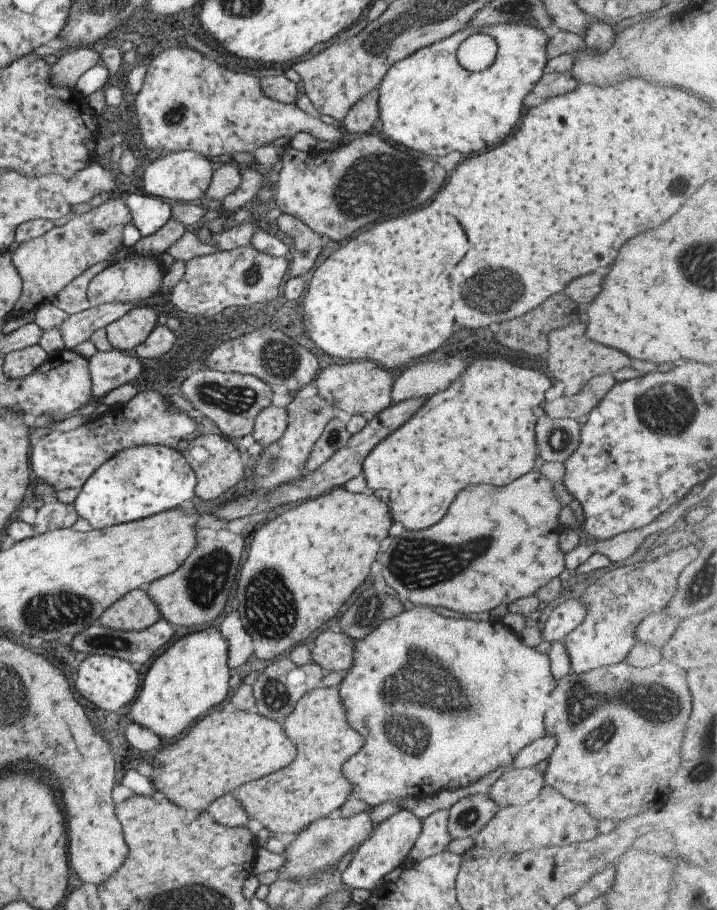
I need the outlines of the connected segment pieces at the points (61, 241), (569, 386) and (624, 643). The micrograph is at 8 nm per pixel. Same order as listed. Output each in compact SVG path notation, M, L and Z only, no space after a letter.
M108 198L85 214L72 217L64 225L51 227L45 234L18 244L11 256L5 256L9 257L16 268L22 284L12 311L13 316L30 310L35 312L39 307L50 304L50 300L54 299L70 280L93 264L109 258L122 246L121 232L123 226L129 223L131 217L127 203L119 198Z
M573 323L548 332L548 354L545 364L550 377L563 385L562 394L566 397L574 395L590 378L611 375L631 364L631 360L623 352L587 339L584 328L585 326Z
M700 546L673 548L665 554L605 572L586 588L580 588L585 609L581 622L562 638L567 651L570 672L574 675L620 663L635 644L634 630L650 614L665 608L674 595L681 570L698 555Z

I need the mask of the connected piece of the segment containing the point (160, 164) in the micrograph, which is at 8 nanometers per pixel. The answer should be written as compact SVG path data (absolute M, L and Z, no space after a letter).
M175 151L165 153L165 156L147 164L141 176L141 184L149 196L165 198L168 203L187 203L204 196L213 174L216 174L215 171L203 155L193 151Z

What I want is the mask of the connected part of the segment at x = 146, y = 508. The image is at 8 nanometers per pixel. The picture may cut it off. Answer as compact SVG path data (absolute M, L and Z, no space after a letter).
M157 445L134 446L116 452L110 459L102 462L80 486L72 505L76 515L85 518L91 528L102 529L179 507L183 500L190 500L193 496L195 485L196 476L180 449Z

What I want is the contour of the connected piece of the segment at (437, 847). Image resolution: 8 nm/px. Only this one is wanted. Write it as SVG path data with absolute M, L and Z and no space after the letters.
M447 809L431 812L420 823L419 836L408 852L407 863L417 862L428 856L440 853L451 841L446 833Z

